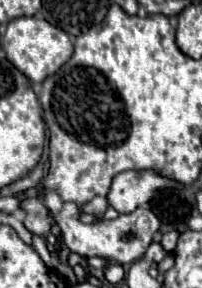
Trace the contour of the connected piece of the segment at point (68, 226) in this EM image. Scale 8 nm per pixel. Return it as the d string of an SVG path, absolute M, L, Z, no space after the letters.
M67 202L63 210L55 216L55 220L63 232L63 242L71 252L83 258L99 256L105 260L115 260L119 264L131 264L143 258L147 246L151 244L153 234L159 230L159 220L149 208L137 208L129 214L121 214L115 220L99 220L95 224L83 224L79 222L79 206Z

